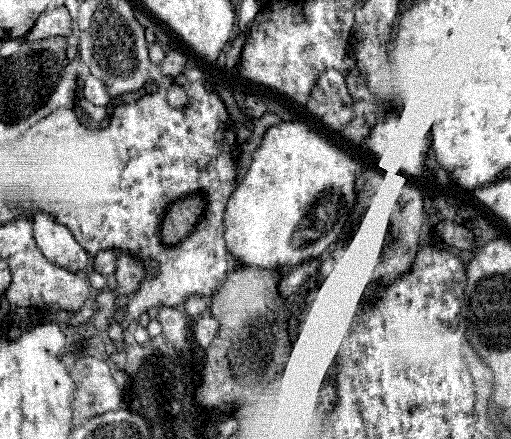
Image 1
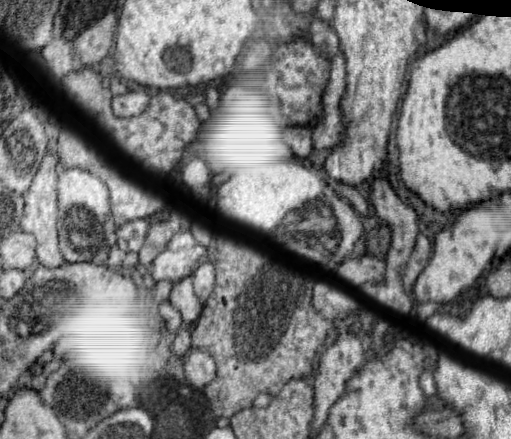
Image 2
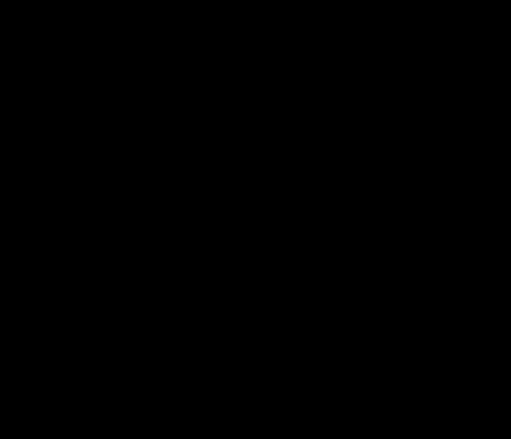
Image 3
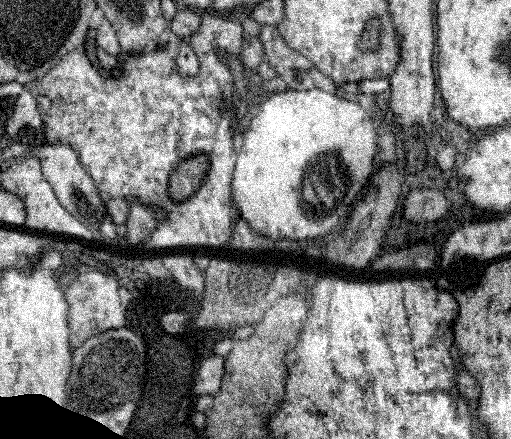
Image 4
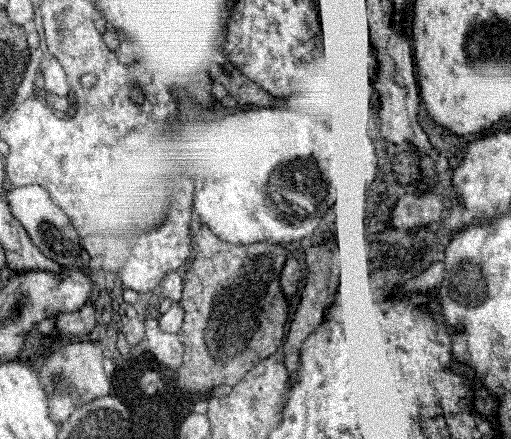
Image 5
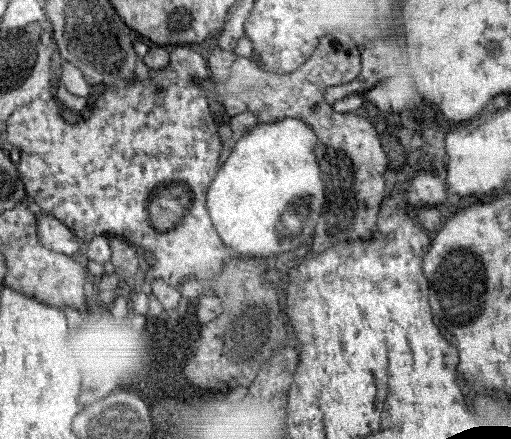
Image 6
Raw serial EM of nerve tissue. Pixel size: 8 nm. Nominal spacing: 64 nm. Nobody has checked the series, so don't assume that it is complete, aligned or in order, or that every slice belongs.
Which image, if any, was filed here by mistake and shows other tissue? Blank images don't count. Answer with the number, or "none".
none

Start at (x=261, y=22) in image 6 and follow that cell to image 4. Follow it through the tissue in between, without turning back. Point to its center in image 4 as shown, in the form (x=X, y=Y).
(x=327, y=5)

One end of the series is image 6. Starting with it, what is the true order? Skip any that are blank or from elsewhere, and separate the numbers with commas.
6, 1, 4, 5, 2

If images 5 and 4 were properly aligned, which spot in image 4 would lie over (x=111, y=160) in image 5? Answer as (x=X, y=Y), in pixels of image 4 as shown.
(x=154, y=125)

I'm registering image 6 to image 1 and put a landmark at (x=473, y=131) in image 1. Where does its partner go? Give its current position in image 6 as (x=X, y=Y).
(x=450, y=73)

